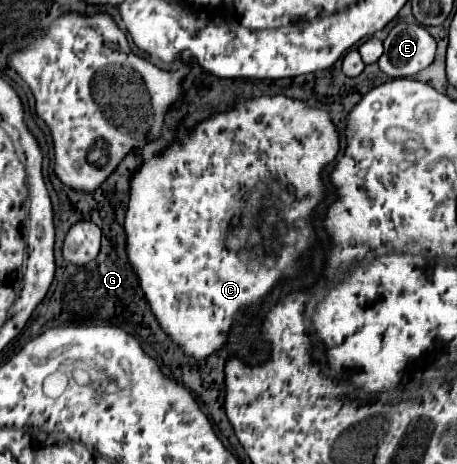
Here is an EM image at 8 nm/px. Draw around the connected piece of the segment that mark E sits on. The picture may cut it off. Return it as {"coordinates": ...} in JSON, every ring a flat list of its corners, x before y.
{"coordinates":[[396,23,384,41,380,69,392,79,404,79,426,69,436,55,436,39,418,23]]}

